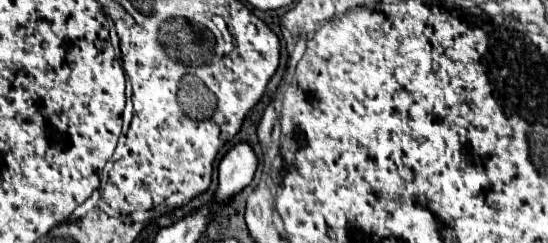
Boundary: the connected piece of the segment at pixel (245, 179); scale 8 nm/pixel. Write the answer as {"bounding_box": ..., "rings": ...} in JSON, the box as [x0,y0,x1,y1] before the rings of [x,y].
{"bounding_box":[214,143,256,205],"rings":[[[248,143],[236,145],[220,163],[220,185],[214,195],[214,201],[226,205],[244,187],[248,187],[254,177],[256,163],[256,155]]]}

